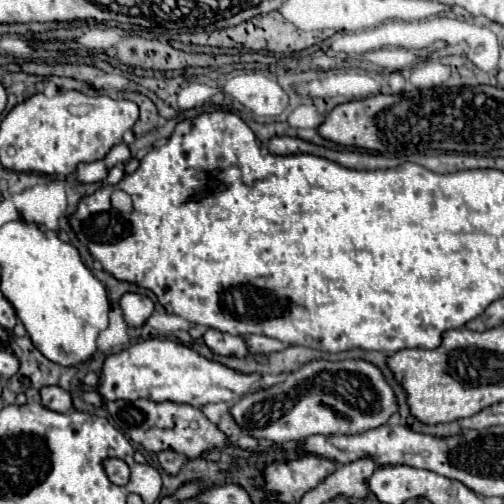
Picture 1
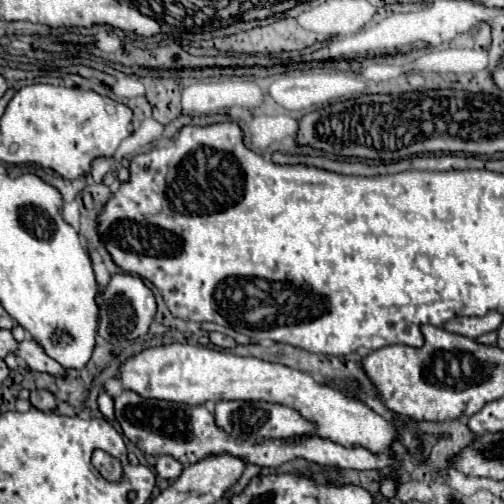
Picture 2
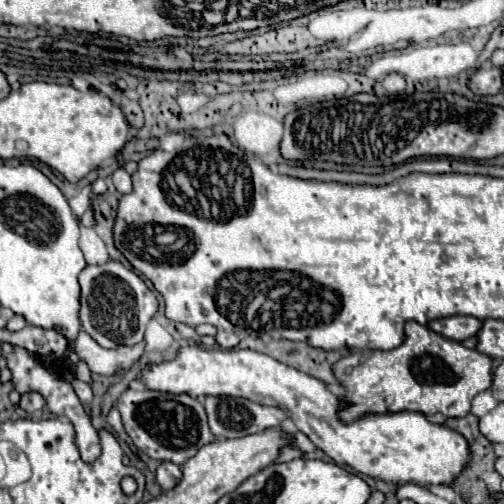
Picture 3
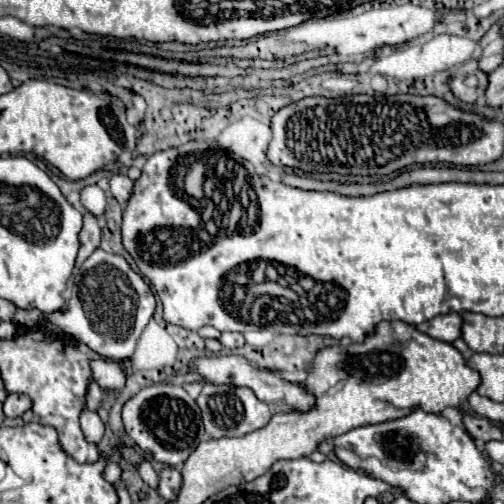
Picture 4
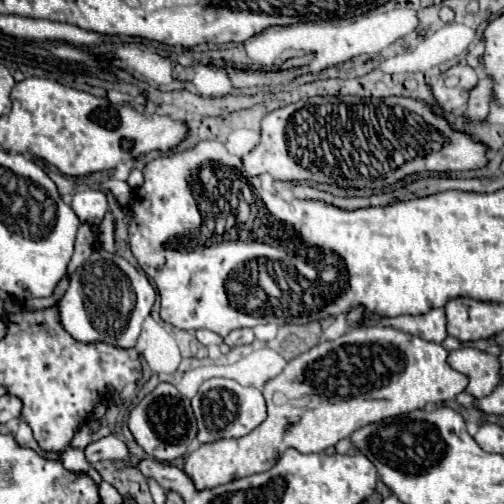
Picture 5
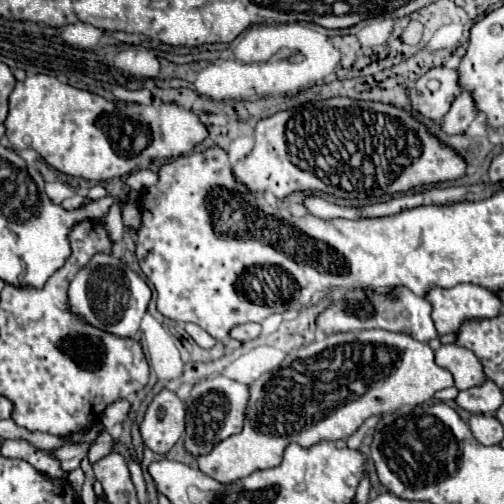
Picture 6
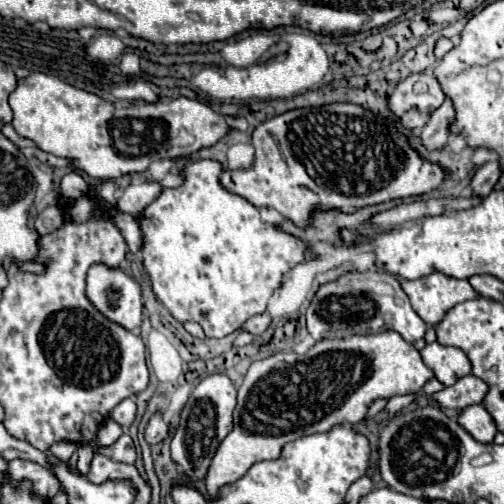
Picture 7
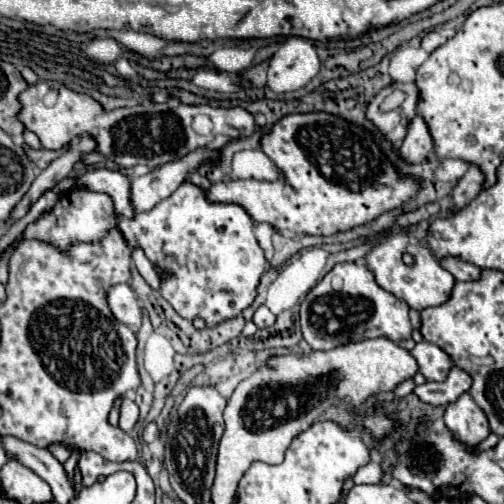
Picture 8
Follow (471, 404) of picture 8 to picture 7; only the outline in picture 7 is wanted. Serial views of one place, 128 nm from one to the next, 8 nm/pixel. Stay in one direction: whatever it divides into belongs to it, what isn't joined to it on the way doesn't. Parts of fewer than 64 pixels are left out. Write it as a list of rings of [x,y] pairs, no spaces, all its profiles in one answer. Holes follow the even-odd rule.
[[[472,404],[466,406],[460,414],[458,414],[458,424],[470,432],[470,436],[478,442],[492,442],[496,430],[496,424],[492,420],[492,416],[488,416],[486,408],[480,404]]]

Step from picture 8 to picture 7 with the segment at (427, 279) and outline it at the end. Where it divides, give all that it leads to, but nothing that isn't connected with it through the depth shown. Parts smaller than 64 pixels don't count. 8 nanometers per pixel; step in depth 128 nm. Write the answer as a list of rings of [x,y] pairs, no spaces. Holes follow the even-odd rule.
[[[430,272],[428,276],[416,280],[404,280],[396,276],[396,280],[410,298],[414,312],[430,326],[440,322],[452,306],[478,296],[472,292],[472,286],[466,280],[450,278],[442,272]]]

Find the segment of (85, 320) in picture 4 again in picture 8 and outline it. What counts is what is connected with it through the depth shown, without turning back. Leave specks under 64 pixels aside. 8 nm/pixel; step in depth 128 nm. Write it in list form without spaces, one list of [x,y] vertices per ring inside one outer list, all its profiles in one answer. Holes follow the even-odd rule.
[[[116,284],[108,290],[108,304],[116,320],[128,326],[140,326],[142,312],[134,290],[128,284]]]

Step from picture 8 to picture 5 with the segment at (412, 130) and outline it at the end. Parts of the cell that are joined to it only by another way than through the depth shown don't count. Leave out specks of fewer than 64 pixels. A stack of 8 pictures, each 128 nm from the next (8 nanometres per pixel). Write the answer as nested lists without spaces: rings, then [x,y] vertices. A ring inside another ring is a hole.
[[[476,68],[476,72],[478,72],[478,84],[470,90],[468,106],[464,112],[464,118],[468,122],[484,120],[488,114],[488,108],[492,104],[492,80],[488,80],[488,76],[484,76],[484,72],[480,68]]]

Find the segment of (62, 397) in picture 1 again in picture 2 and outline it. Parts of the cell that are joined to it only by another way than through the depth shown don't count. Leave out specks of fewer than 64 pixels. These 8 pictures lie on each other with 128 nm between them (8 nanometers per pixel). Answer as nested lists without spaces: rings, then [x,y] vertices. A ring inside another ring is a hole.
[[[32,390],[30,392],[30,402],[32,402],[34,408],[38,408],[42,412],[56,410],[56,400],[48,390]]]

